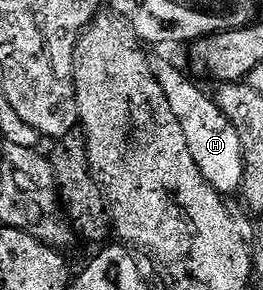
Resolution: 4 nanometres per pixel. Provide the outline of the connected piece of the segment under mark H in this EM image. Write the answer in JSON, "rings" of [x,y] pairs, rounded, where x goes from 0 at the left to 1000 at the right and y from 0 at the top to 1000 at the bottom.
{"rings":[[[586,193],[570,203],[570,238],[608,303],[624,310],[624,331],[639,345],[643,376],[696,438],[700,476],[711,479],[715,517],[745,555],[745,572],[776,600],[776,614],[814,652],[852,676],[901,666],[924,628],[935,593],[935,562],[924,555],[924,493],[897,441],[867,421],[867,407],[837,379],[825,348],[745,297],[684,238],[616,193]]]}

